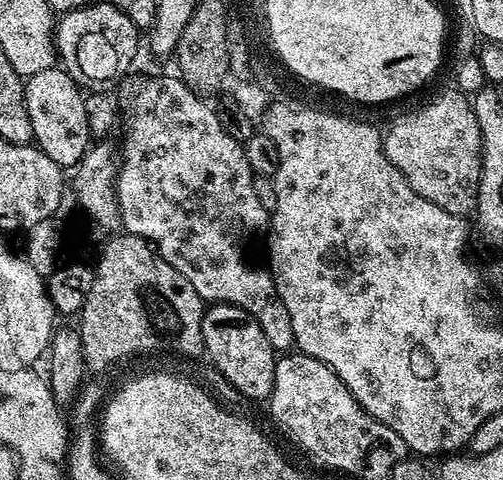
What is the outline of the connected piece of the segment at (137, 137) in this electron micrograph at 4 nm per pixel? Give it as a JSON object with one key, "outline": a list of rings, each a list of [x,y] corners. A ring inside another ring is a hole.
{"outline":[[[175,73],[159,75],[156,79],[147,79],[140,85],[139,100],[136,101],[135,112],[131,115],[131,132],[127,135],[127,144],[123,147],[123,155],[121,151],[121,170],[117,175],[119,223],[126,234],[136,235],[152,244],[155,250],[162,255],[163,260],[169,265],[173,265],[173,269],[177,269],[177,273],[181,273],[181,277],[188,279],[193,285],[193,289],[197,289],[199,296],[208,304],[232,303],[246,309],[259,322],[265,337],[269,337],[271,348],[277,353],[287,353],[295,347],[293,321],[289,321],[289,309],[285,309],[275,288],[275,278],[271,276],[268,264],[261,254],[261,240],[269,227],[269,213],[261,205],[261,201],[257,201],[257,189],[255,188],[257,176],[249,169],[249,161],[245,161],[243,143],[225,133],[221,122],[218,121],[216,108],[211,103],[210,105],[207,103],[210,102],[204,101],[195,92],[190,91]]]}

